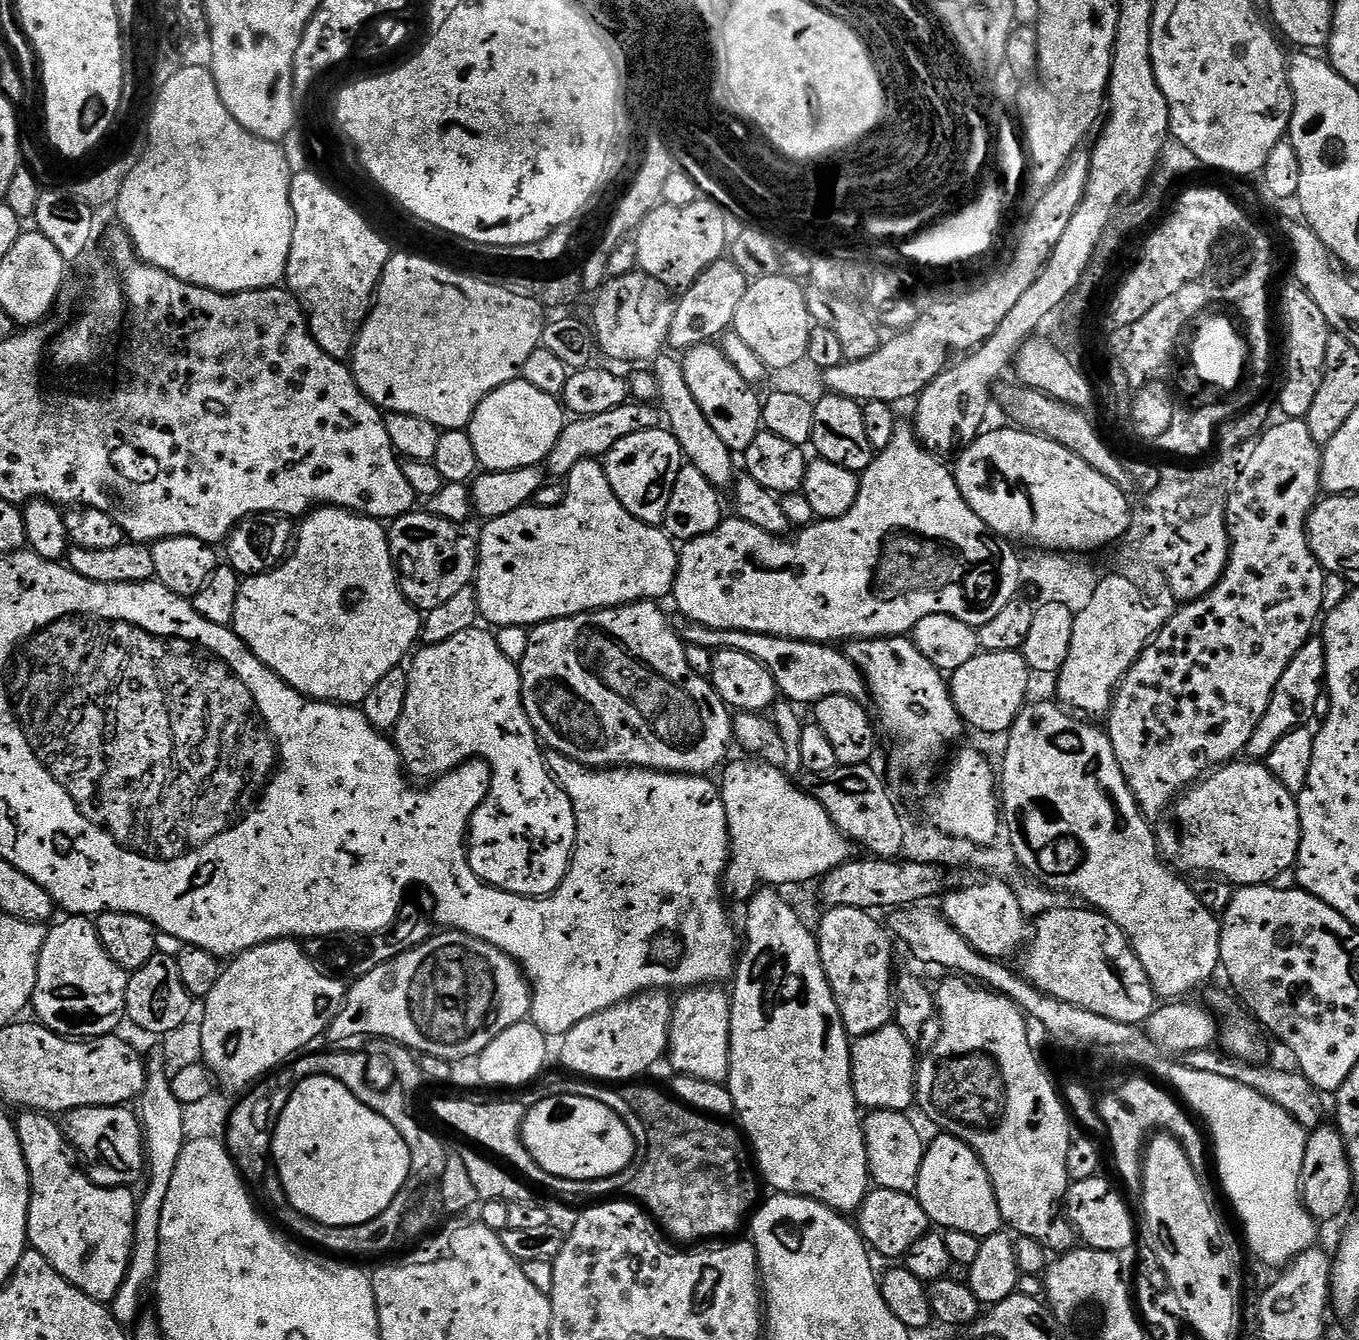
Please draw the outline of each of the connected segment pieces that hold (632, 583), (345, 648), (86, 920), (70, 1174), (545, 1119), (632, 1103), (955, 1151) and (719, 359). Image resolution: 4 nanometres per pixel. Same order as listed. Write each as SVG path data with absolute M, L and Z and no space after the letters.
M591 458L578 462L574 470L569 472L566 477L566 495L560 504L545 504L543 506L525 506L514 510L505 516L493 515L492 521L484 528L482 535L482 555L478 565L478 575L474 581L474 587L477 596L480 599L480 615L489 625L521 625L521 626L539 626L550 620L557 620L563 616L576 616L580 612L595 612L597 608L617 608L619 604L633 604L636 600L654 600L659 601L660 596L664 596L673 591L676 586L676 577L681 571L682 556L678 551L676 553L677 541L671 535L667 536L662 529L656 528L655 523L642 520L636 516L620 500L619 494L613 488L611 478L608 476L605 465L599 459Z
M320 506L315 510L309 511L303 517L304 525L301 523L298 528L298 535L294 541L294 547L290 555L277 568L269 567L255 574L249 575L241 585L238 601L235 607L234 616L237 621L241 620L247 631L258 634L270 644L273 652L277 652L281 661L285 665L289 664L310 687L313 688L315 695L326 702L349 702L356 704L364 702L376 691L378 682L390 674L390 670L401 667L404 655L408 651L411 653L417 647L420 640L420 629L422 627L422 612L419 612L410 601L404 597L404 592L400 589L400 580L396 577L396 560L392 557L394 544L388 541L388 532L383 523L375 516L365 514L360 510L344 508L341 506Z
M79 914L69 915L55 929L51 929L46 947L40 954L40 984L53 984L60 1004L72 1015L72 1020L81 1028L85 1037L107 1036L115 1033L123 1018L129 1011L130 972L111 951L104 949L104 940L96 929L95 919Z
M26 1112L18 1120L24 1156L32 1171L35 1245L70 1260L84 1260L85 1270L100 1276L102 1287L120 1288L127 1277L136 1241L137 1193L96 1184L82 1170L75 1148L52 1120L55 1119L37 1112Z
M560 1092L557 1096L548 1096L545 1100L540 1100L536 1105L527 1109L527 1116L523 1120L522 1139L527 1144L528 1149L532 1151L532 1155L540 1161L541 1165L552 1168L557 1168L558 1171L564 1172L560 1174L571 1174L573 1177L579 1178L585 1182L595 1182L602 1176L619 1176L627 1173L627 1168L633 1167L632 1159L636 1156L636 1132L623 1120L621 1109L617 1108L615 1104L608 1103L603 1095L601 1096L583 1096L580 1092Z
M628 1082L622 1088L628 1108L636 1111L641 1122L648 1127L648 1153L644 1156L644 1165L635 1169L636 1177L630 1180L631 1195L652 1213L659 1227L669 1237L677 1236L672 1237L677 1241L708 1242L711 1241L708 1240L711 1236L728 1236L731 1232L738 1231L743 1224L745 1227L761 1199L760 1188L762 1189L758 1165L745 1133L739 1127L736 1129L734 1125L728 1124L732 1122L727 1119L692 1108L677 1099L671 1091L663 1092L652 1084L640 1083L644 1082Z
M940 1136L936 1140L936 1153L931 1153L920 1167L919 1183L924 1183L924 1188L941 1204L950 1210L958 1200L966 1200L970 1209L959 1216L957 1223L962 1226L969 1224L972 1228L981 1228L984 1234L996 1234L1001 1231L1002 1204L999 1199L994 1200L994 1190L988 1180L988 1172L980 1162L977 1154L956 1136Z
M696 350L689 351L685 355L688 357L683 357L682 360L686 382L689 383L694 398L708 416L714 430L726 438L735 449L747 450L750 442L754 442L754 438L762 431L762 396L755 392L757 389L728 361L723 351L716 350L705 360L698 353Z

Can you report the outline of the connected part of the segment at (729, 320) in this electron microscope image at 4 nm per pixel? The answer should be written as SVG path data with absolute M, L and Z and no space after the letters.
M729 258L715 260L693 284L687 285L684 297L679 297L676 305L676 318L669 330L668 344L671 347L692 350L696 344L704 344L707 340L723 337L735 325L738 306L742 306L742 298L746 298L746 290L750 283L747 276L734 261Z

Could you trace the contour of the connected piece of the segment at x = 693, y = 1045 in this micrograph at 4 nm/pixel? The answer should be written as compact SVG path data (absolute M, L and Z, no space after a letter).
M692 986L675 1001L670 1060L677 1073L715 1082L727 1081L732 1063L732 997L720 986Z

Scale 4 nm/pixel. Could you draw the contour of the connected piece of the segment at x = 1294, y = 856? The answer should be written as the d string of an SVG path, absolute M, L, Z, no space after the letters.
M1244 759L1221 764L1209 771L1175 801L1180 852L1185 862L1204 872L1218 872L1219 877L1227 878L1238 886L1275 881L1275 876L1282 875L1292 863L1297 863L1305 825L1301 801L1296 801L1295 794L1288 789L1291 787L1267 763Z

